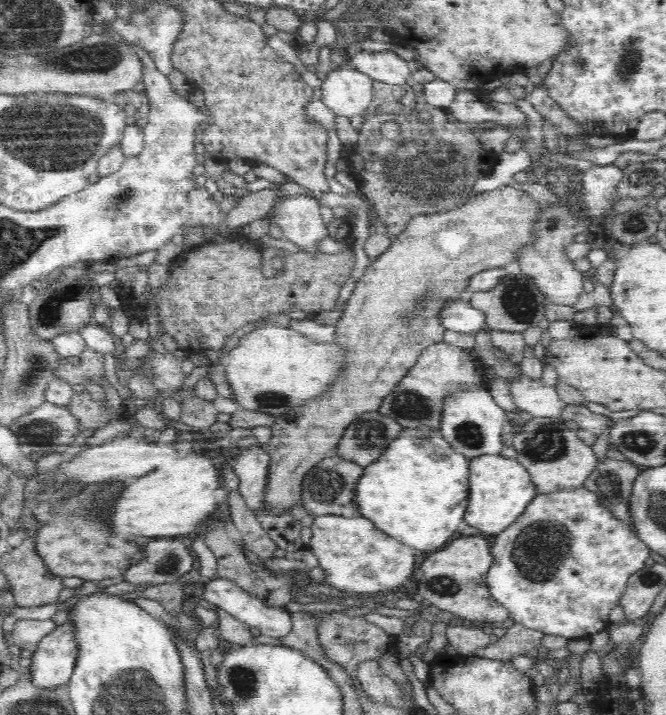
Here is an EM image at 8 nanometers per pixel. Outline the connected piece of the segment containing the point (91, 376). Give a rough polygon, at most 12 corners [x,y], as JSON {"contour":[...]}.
{"contour":[[90,347],[54,376],[72,384],[102,384],[104,353]]}

